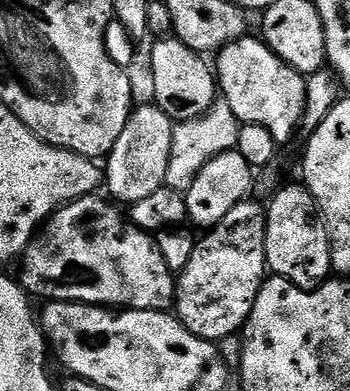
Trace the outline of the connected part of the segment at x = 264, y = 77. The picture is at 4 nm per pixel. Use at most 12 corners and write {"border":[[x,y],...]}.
{"border":[[259,37],[214,62],[241,124],[284,144],[305,121],[308,84]]}

